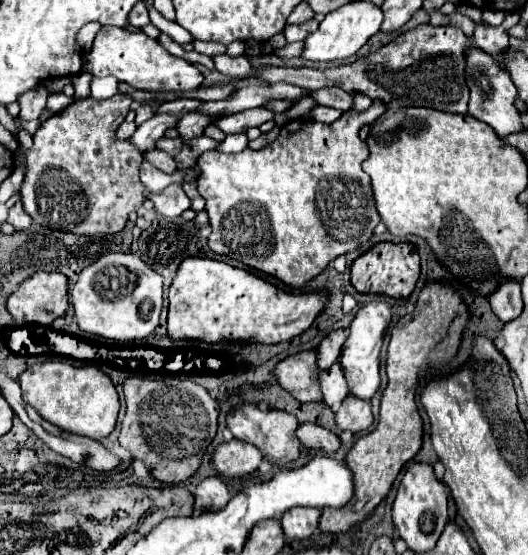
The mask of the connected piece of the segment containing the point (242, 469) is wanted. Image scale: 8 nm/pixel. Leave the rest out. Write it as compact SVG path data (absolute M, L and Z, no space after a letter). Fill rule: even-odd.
M230 440L214 450L212 460L220 474L228 478L238 478L252 474L262 462L262 454L254 444L242 440Z

